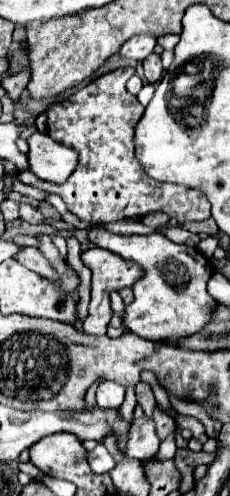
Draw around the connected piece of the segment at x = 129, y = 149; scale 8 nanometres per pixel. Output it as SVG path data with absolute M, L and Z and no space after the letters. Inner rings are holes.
M118 68L108 72L88 86L76 92L76 100L72 98L56 98L60 102L52 102L46 110L48 116L48 134L80 152L80 162L76 172L62 186L38 180L30 170L18 174L18 180L30 186L36 186L44 192L58 194L68 210L76 214L80 220L106 224L134 216L146 216L148 212L160 210L178 222L188 220L208 220L210 204L204 192L184 188L178 184L156 182L148 178L142 164L134 156L134 126L144 114L144 106L126 90L126 82L132 78L134 68Z

